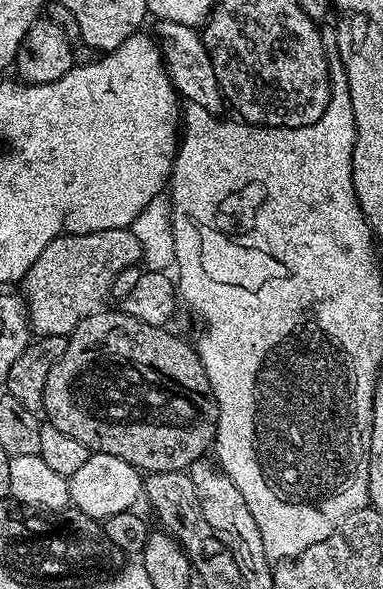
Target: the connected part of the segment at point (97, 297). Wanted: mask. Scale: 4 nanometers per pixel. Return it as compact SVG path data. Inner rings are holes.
M127 227L115 229L103 229L95 233L83 233L82 235L60 235L55 241L47 245L45 253L31 265L23 280L23 298L27 308L30 328L38 336L63 335L70 336L73 330L79 326L87 316L95 311L102 310L105 298L110 298L113 282L123 269L138 266L142 262L140 241Z

